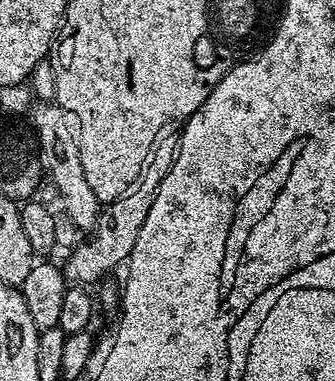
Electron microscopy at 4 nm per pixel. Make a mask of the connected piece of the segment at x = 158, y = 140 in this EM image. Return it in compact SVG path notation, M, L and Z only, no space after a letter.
M175 126L163 127L154 137L154 145L150 145L148 161L143 167L140 182L135 189L128 192L124 197L117 199L115 203L109 204L97 220L93 233L89 236L90 241L80 244L70 255L62 270L69 280L76 285L89 285L88 283L99 284L108 271L116 265L120 266L132 254L134 241L138 239L142 224L153 204L154 197L160 187L160 182L170 173L170 169L176 160L176 154L180 148L180 131Z

